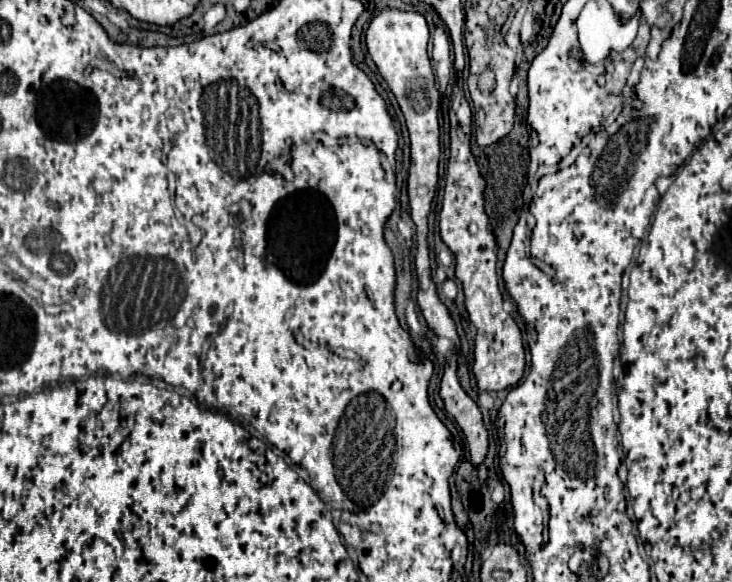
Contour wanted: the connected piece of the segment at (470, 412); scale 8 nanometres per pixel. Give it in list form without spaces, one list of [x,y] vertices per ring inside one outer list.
[[[455,358],[449,360],[449,364],[447,364],[445,372],[443,372],[441,392],[439,394],[441,394],[443,402],[445,402],[447,412],[457,420],[457,424],[461,426],[461,430],[463,430],[467,442],[469,442],[473,466],[479,466],[488,451],[488,433],[485,426],[483,426],[483,416],[481,416],[479,406],[475,404],[473,398],[469,398],[465,394],[465,390],[459,384]]]

